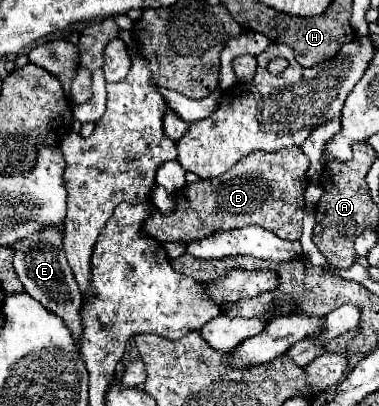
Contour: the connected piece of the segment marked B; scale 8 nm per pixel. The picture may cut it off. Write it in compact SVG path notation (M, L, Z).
M299 147L275 153L253 151L239 159L231 171L215 179L199 179L187 183L175 193L175 209L163 215L151 207L151 215L143 223L143 233L159 243L191 243L217 231L233 231L247 225L259 225L273 231L281 239L299 239L303 223L303 189L307 187L309 159Z

